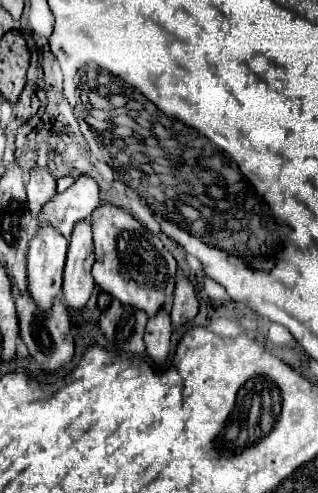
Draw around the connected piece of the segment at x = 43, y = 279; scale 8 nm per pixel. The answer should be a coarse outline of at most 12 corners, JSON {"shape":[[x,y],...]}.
{"shape":[[43,226],[29,242],[27,288],[41,310],[61,292],[67,240]]}

